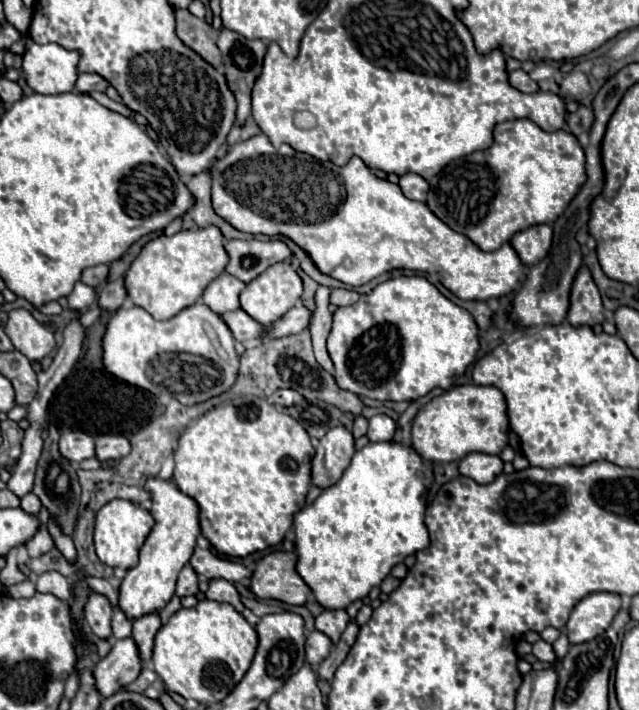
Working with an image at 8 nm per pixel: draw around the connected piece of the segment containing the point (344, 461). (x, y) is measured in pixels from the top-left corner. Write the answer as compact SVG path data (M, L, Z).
M336 426L326 436L320 438L316 456L312 458L312 482L318 488L328 488L334 484L354 456L352 432L344 426Z

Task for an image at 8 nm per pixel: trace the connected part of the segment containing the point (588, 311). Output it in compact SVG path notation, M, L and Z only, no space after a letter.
M582 264L576 272L570 290L570 306L568 306L568 322L572 326L594 326L604 322L604 306L600 300L600 292L590 276L590 270Z

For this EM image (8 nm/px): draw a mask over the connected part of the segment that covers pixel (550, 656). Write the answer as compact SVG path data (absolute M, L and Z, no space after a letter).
M538 640L532 644L532 654L542 660L542 662L552 662L554 660L554 652L552 652L552 646L544 640Z

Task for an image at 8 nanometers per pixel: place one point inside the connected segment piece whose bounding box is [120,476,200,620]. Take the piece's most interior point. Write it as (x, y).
(146, 588)

